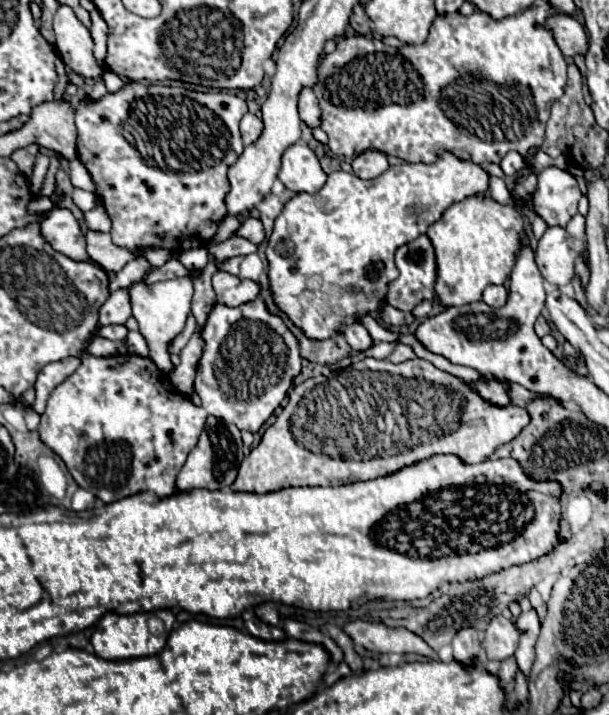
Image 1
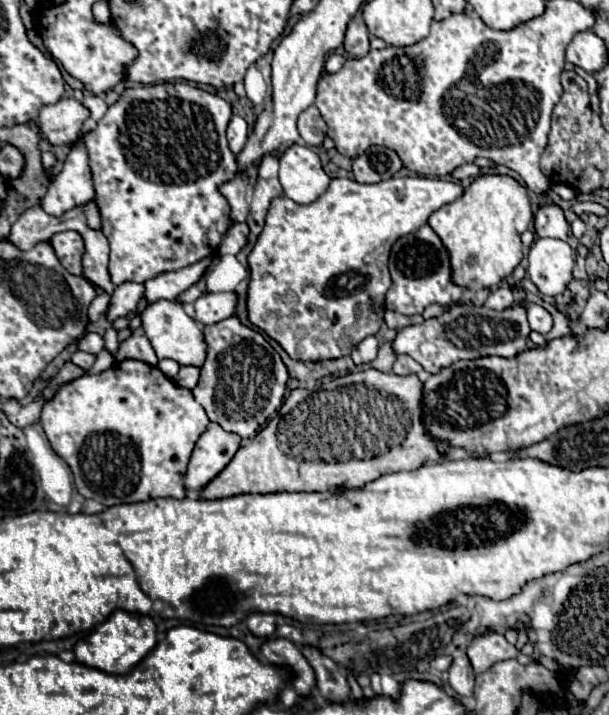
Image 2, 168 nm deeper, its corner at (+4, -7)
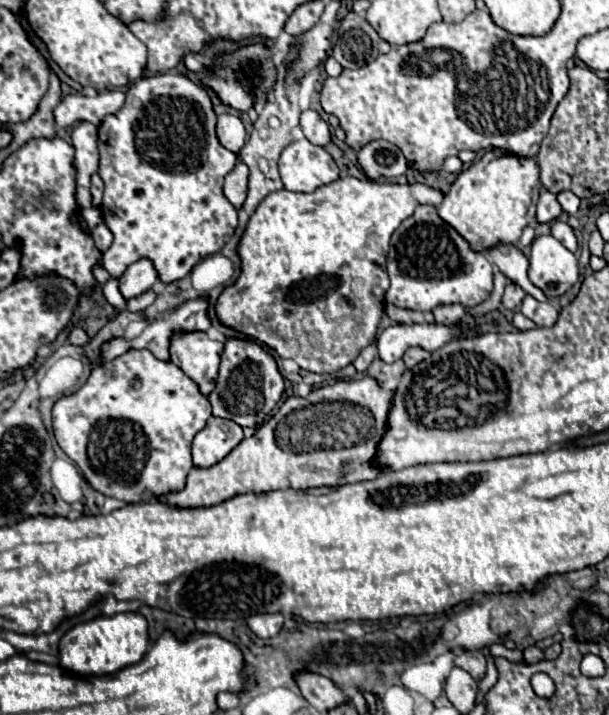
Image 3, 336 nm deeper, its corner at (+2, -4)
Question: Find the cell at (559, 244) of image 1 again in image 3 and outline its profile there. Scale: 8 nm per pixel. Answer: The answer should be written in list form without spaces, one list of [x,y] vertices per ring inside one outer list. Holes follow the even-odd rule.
[[[538,236],[530,250],[528,278],[548,298],[560,298],[578,280],[578,260],[554,236]]]

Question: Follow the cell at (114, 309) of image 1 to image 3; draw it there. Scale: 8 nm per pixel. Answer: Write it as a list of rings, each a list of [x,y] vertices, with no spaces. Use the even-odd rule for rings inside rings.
[[[142,258],[140,262],[134,262],[132,266],[128,266],[128,270],[120,276],[118,282],[120,282],[122,296],[130,300],[148,292],[156,280],[158,278],[156,278],[156,270],[152,270],[152,262]]]

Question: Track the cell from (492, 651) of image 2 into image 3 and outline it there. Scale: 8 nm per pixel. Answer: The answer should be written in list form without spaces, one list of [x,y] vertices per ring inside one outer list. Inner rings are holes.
[[[456,650],[454,666],[472,674],[472,678],[480,680],[486,674],[486,658],[480,650]]]

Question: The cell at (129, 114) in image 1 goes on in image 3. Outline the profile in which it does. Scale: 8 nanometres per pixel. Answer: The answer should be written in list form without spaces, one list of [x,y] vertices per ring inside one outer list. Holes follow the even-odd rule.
[[[158,74],[136,80],[126,90],[124,106],[102,120],[98,128],[98,174],[104,182],[100,212],[114,236],[112,246],[102,254],[102,264],[112,278],[120,278],[130,264],[148,258],[164,284],[176,282],[188,276],[200,260],[220,252],[224,238],[234,234],[238,212],[222,194],[222,184],[224,176],[236,166],[238,156],[220,144],[216,120],[206,88],[180,74]]]

